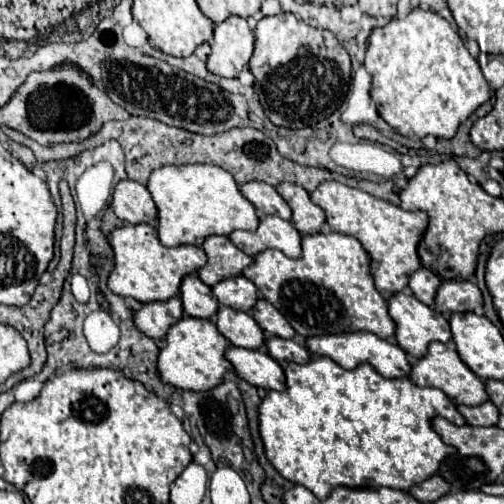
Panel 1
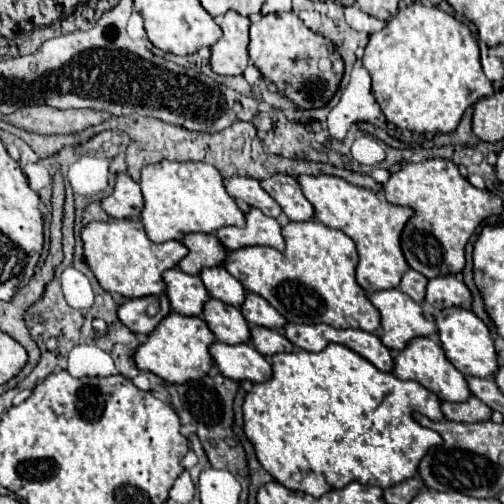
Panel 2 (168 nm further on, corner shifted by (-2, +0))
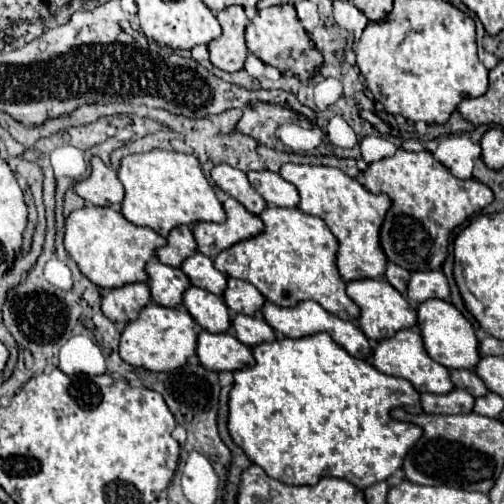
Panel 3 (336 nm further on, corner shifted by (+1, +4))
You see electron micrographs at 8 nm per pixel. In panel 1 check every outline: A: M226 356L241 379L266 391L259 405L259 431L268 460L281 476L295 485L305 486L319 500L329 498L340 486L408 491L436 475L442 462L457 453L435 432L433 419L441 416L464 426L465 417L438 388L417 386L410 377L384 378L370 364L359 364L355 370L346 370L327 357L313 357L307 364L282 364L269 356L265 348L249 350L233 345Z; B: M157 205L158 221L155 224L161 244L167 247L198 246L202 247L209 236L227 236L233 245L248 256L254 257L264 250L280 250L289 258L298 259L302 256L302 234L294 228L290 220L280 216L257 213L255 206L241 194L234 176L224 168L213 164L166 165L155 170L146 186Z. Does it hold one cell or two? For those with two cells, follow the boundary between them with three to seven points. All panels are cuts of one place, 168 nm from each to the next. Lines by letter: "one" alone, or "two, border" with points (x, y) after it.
A: two, border (283, 364), (285, 388), (283, 390), (271, 389), (266, 391)
B: two, border (261, 216), (258, 225), (253, 231), (235, 229), (229, 236)

